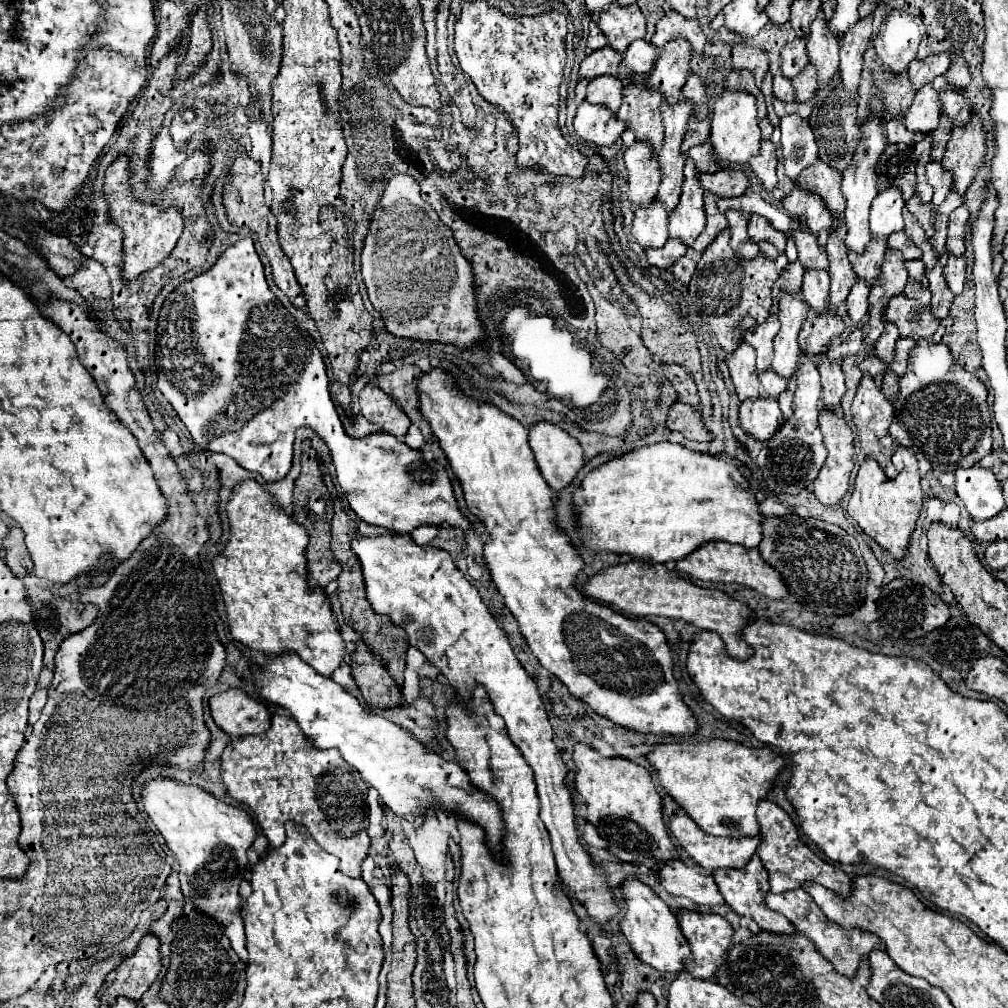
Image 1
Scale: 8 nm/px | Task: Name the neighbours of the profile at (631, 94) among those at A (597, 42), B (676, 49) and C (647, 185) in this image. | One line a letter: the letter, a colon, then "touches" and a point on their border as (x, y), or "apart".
A: apart
B: touches (654, 90)
C: touches (648, 145)

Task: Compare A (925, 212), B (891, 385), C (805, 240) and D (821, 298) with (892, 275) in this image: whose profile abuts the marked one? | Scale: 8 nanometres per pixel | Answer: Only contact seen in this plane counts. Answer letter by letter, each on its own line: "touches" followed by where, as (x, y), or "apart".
A: apart
B: apart
C: apart
D: apart

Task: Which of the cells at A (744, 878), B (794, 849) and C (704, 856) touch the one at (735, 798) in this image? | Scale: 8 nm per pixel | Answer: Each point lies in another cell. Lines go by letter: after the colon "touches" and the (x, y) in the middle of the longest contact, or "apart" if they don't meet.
A: apart
B: touches (756, 816)
C: touches (714, 834)

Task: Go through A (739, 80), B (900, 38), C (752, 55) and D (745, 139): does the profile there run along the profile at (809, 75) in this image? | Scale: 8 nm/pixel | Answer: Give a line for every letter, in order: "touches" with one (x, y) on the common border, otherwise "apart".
A: apart
B: apart
C: apart
D: apart

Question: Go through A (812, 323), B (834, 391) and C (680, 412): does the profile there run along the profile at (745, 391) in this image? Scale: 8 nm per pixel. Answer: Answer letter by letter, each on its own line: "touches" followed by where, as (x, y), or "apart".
A: apart
B: apart
C: apart

